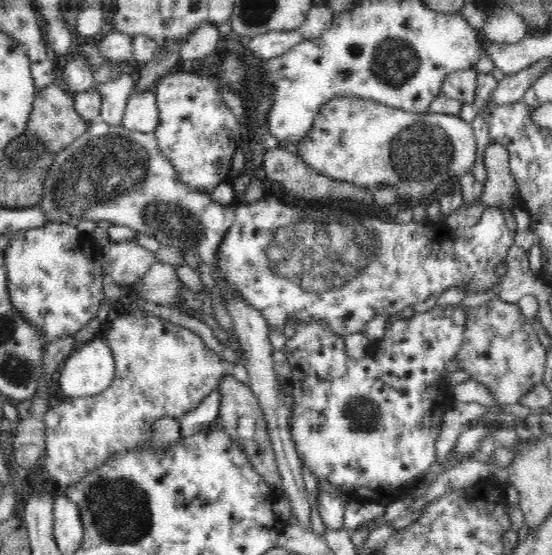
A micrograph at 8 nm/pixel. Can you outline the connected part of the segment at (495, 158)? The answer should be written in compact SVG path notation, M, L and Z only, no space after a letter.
M500 143L485 147L487 177L482 193L484 207L512 210L520 203L520 195L509 166L509 153Z

